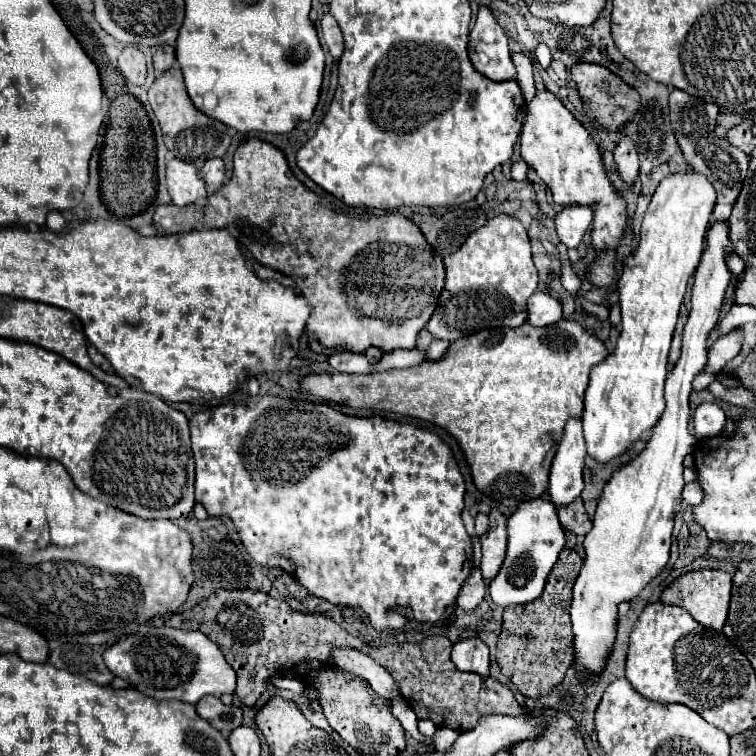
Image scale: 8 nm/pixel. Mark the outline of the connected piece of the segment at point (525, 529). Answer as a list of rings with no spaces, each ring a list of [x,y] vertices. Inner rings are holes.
[[[547,498],[523,502],[515,510],[515,514],[509,518],[507,530],[509,530],[507,558],[499,574],[489,584],[491,600],[503,608],[517,606],[517,604],[529,604],[537,600],[545,588],[545,582],[547,582],[547,576],[553,564],[559,558],[559,552],[565,546],[565,532],[559,524],[557,508]]]

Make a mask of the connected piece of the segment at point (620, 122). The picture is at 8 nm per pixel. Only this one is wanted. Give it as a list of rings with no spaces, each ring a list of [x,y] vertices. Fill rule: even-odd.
[[[575,64],[571,68],[571,78],[577,84],[577,90],[579,90],[585,114],[591,116],[591,118],[595,118],[607,130],[617,132],[621,126],[625,126],[637,114],[639,100],[641,100],[637,96],[637,90],[629,88],[623,80],[619,80],[607,68],[603,68],[599,64]]]

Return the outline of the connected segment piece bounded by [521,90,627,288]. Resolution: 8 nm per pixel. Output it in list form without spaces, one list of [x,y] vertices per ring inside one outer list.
[[[549,90],[537,92],[527,106],[525,124],[521,130],[521,158],[535,168],[539,178],[551,188],[553,202],[565,206],[595,206],[593,210],[593,246],[601,250],[597,264],[589,270],[589,278],[595,286],[609,286],[615,282],[615,250],[627,228],[625,200],[609,182],[597,144],[589,132],[575,120],[575,116],[563,106],[563,102]]]

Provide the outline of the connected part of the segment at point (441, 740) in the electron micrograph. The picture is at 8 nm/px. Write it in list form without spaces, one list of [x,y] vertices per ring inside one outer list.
[[[441,726],[441,728],[435,732],[433,738],[425,738],[425,736],[423,736],[419,742],[423,742],[423,744],[431,744],[435,750],[449,750],[451,744],[457,740],[457,736],[459,736],[457,730],[447,728],[447,726]]]

